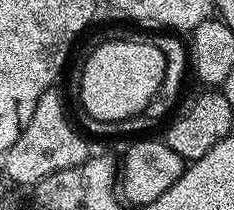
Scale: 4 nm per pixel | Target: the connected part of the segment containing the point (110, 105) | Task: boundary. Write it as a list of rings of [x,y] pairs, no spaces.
[[[135,38],[132,40],[112,40],[106,41],[98,46],[92,53],[86,56],[84,69],[80,72],[80,103],[79,107],[89,112],[94,120],[125,120],[131,116],[136,116],[142,110],[146,110],[147,103],[154,98],[154,94],[158,94],[158,88],[162,85],[162,78],[166,74],[166,58],[162,54],[162,50],[158,50],[158,46],[152,44],[151,39]]]

